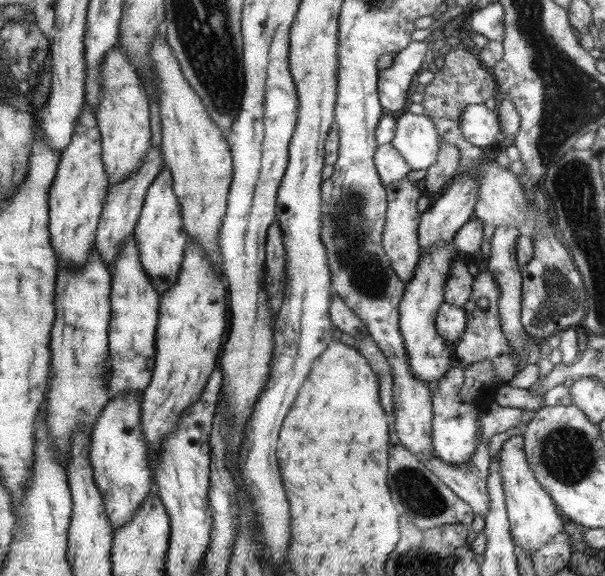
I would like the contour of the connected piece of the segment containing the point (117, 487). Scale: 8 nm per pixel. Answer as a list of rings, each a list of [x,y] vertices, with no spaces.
[[[124,393],[110,396],[110,401],[96,418],[89,444],[89,461],[93,470],[94,483],[102,495],[102,502],[111,532],[126,526],[139,511],[152,488],[152,470],[149,467],[140,418],[142,393]]]

